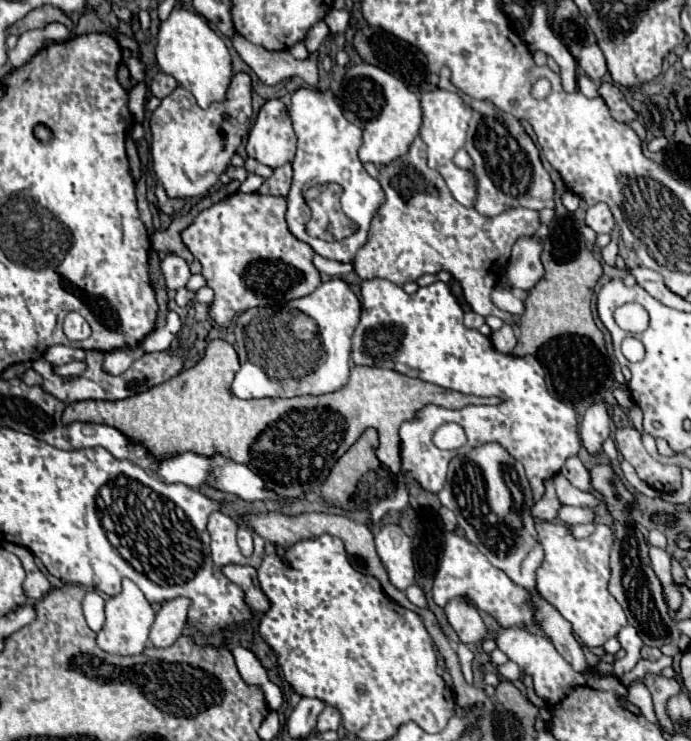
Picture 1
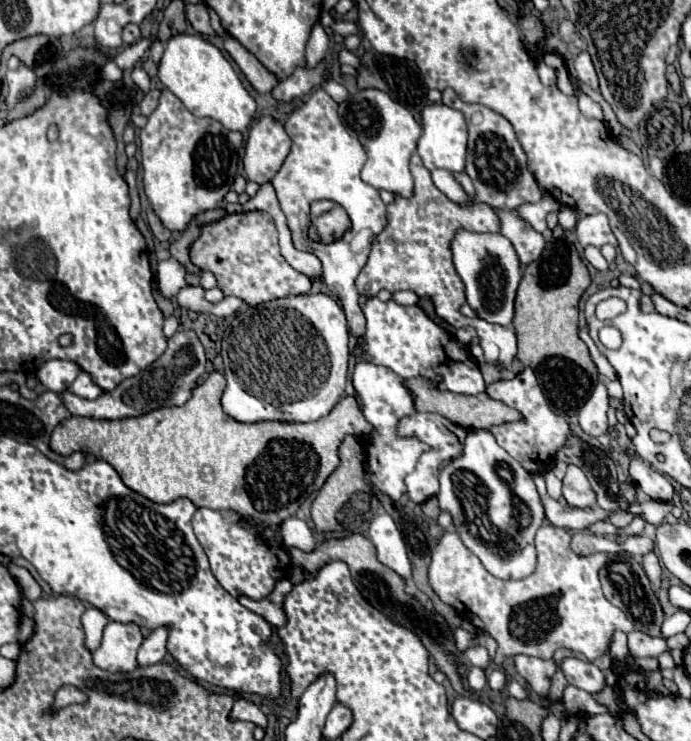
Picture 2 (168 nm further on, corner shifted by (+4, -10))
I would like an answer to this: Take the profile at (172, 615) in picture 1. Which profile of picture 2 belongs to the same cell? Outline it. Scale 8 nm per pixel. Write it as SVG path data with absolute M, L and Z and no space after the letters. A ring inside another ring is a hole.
M161 626L161 628L155 628L145 638L145 642L141 644L139 654L137 654L139 666L151 666L151 664L157 664L165 658L165 654L167 654L167 634L169 634L169 626Z

